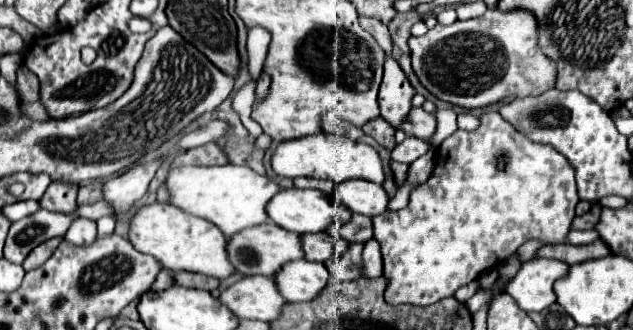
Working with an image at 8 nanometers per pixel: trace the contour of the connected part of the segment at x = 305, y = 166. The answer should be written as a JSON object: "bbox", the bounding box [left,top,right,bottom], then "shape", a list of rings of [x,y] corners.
{"bbox":[272,132,386,184],"shape":[[[328,132],[282,142],[272,156],[272,168],[278,176],[326,178],[336,184],[342,184],[344,180],[350,180],[350,178],[362,178],[362,180],[370,180],[370,182],[378,182],[378,184],[384,184],[384,180],[386,180],[384,166],[382,166],[382,160],[380,160],[380,154],[376,152],[376,148],[372,148],[370,144],[354,142],[346,136],[334,136]]]}

